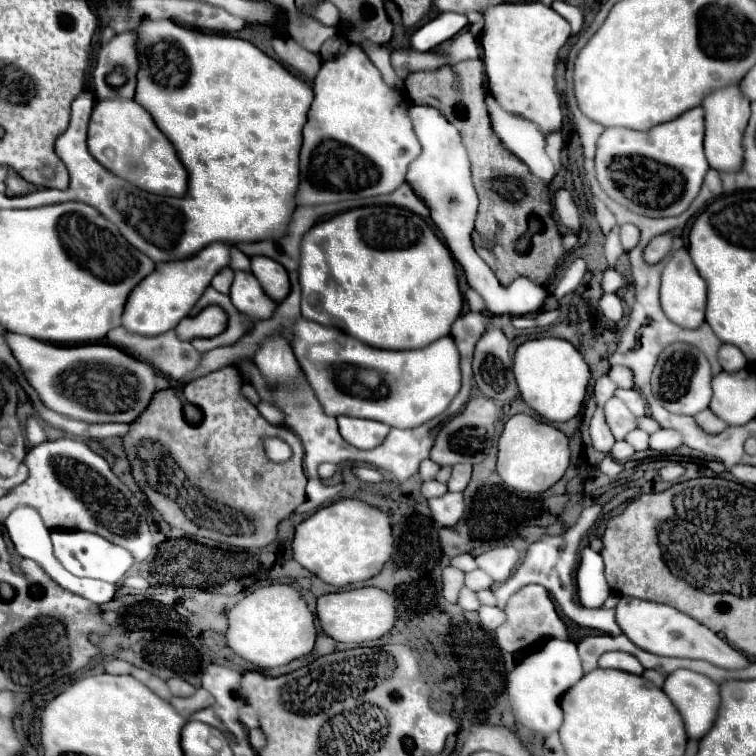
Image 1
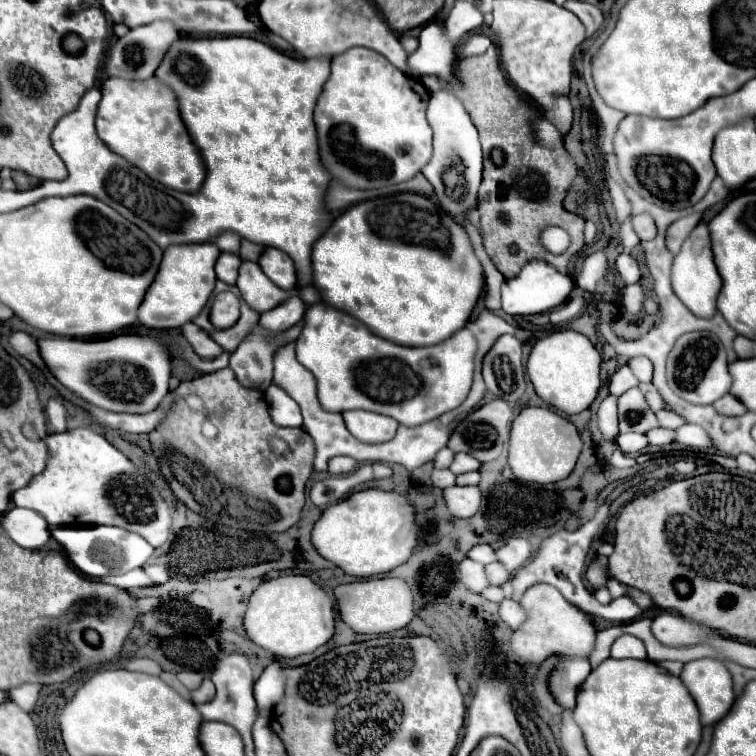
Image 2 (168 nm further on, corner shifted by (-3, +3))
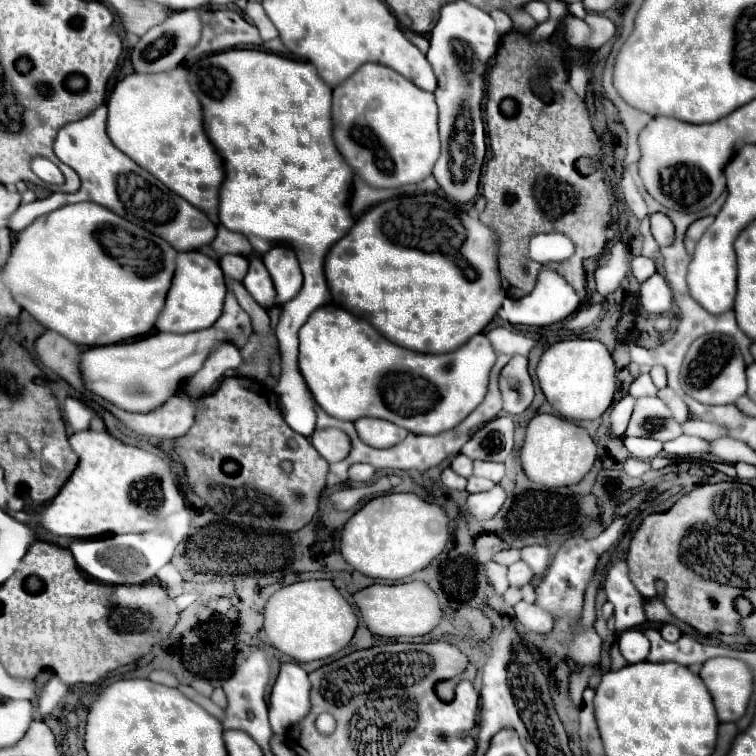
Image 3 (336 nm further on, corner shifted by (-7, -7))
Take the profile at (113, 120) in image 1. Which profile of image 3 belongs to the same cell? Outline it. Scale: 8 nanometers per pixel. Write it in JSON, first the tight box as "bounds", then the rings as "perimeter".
{"bounds":[106,66,224,222],"perimeter":[[[178,66],[162,74],[130,74],[116,84],[106,106],[108,106],[106,132],[112,144],[120,152],[124,152],[128,158],[132,158],[136,164],[140,164],[140,168],[152,172],[172,192],[176,192],[178,196],[188,200],[192,206],[206,212],[212,222],[218,222],[216,202],[218,202],[218,188],[224,180],[224,166],[222,166],[222,158],[216,154],[214,146],[204,134],[200,102],[188,86],[186,70]]]}

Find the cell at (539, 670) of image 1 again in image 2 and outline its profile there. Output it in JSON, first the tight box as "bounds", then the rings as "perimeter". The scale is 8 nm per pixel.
{"bounds":[550,656,592,708],"perimeter":[[[562,656],[562,662],[558,664],[558,668],[554,670],[554,674],[550,678],[550,688],[556,696],[556,700],[564,708],[574,708],[578,688],[586,680],[590,670],[592,668],[590,668],[590,662],[586,658]]]}

